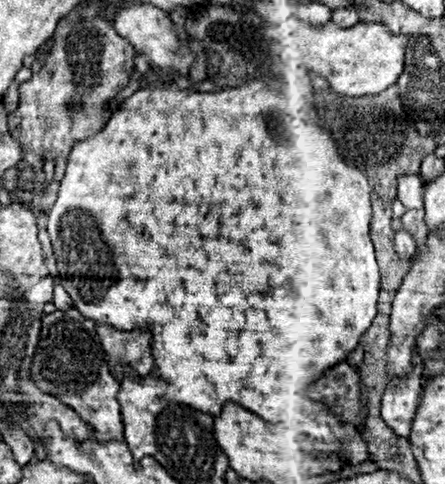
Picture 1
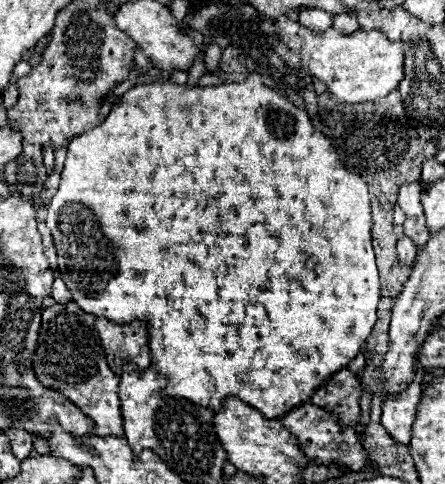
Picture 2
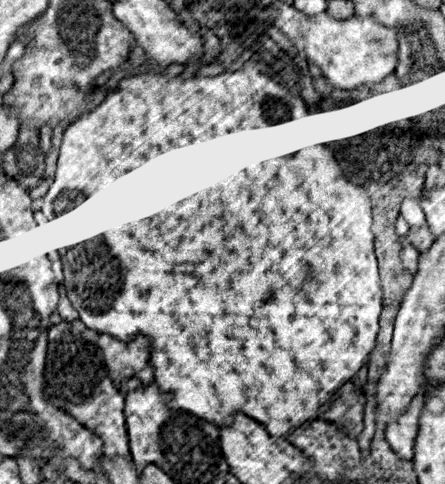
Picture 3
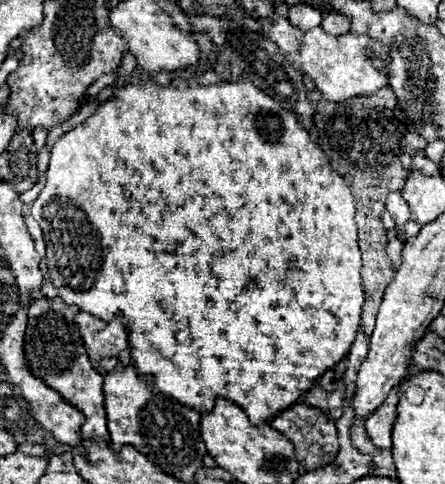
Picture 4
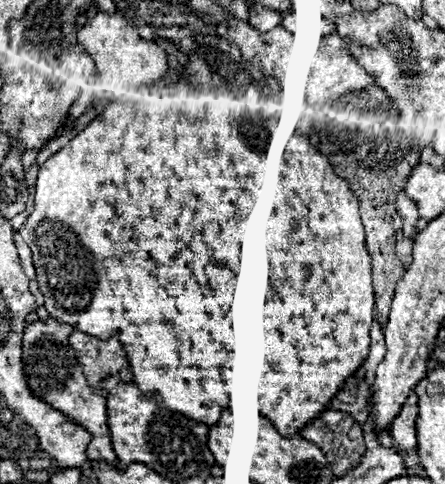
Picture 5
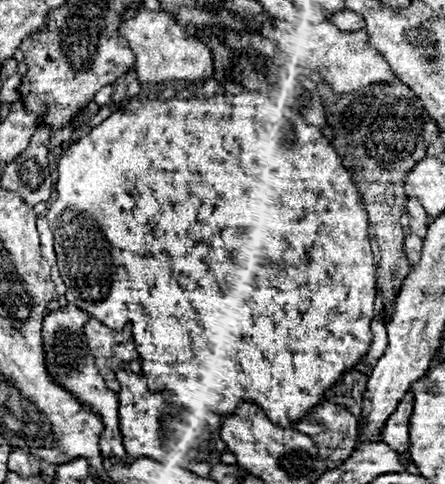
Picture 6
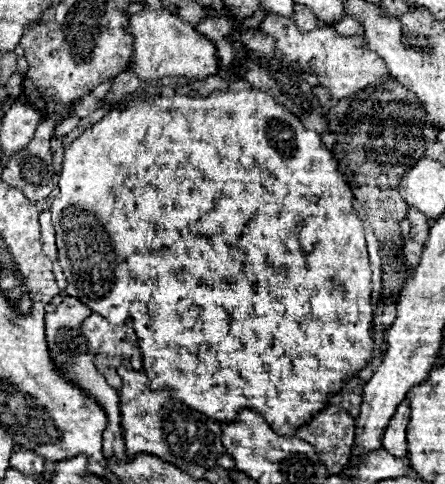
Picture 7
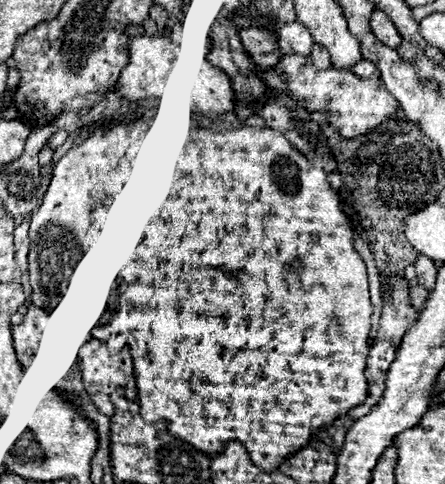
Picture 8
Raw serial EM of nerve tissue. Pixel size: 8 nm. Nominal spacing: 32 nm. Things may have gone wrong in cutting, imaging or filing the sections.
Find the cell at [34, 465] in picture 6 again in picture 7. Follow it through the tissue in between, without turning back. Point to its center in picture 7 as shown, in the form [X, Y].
[29, 463]

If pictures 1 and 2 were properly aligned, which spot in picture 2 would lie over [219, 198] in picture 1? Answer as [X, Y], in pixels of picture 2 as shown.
[218, 192]

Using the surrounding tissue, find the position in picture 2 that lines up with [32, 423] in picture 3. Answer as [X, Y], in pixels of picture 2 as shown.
[24, 399]

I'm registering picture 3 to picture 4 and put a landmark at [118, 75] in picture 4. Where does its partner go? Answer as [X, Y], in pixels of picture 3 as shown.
[125, 69]

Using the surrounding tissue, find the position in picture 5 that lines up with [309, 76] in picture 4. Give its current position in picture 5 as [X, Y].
[275, 77]

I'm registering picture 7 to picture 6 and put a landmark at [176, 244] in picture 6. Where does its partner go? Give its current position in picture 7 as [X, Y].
[178, 239]

